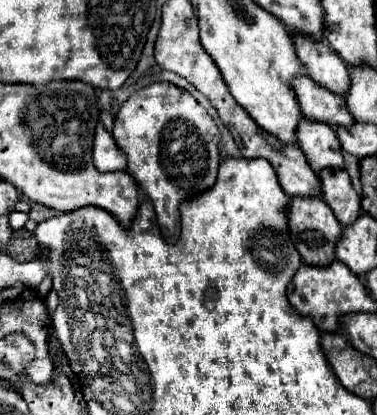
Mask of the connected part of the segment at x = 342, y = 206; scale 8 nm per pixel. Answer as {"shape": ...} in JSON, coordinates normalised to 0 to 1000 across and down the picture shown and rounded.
{"shape":[[[846,414],[851,472],[889,511],[894,530],[920,545],[947,530],[958,511],[958,477],[931,448],[920,414]]]}

